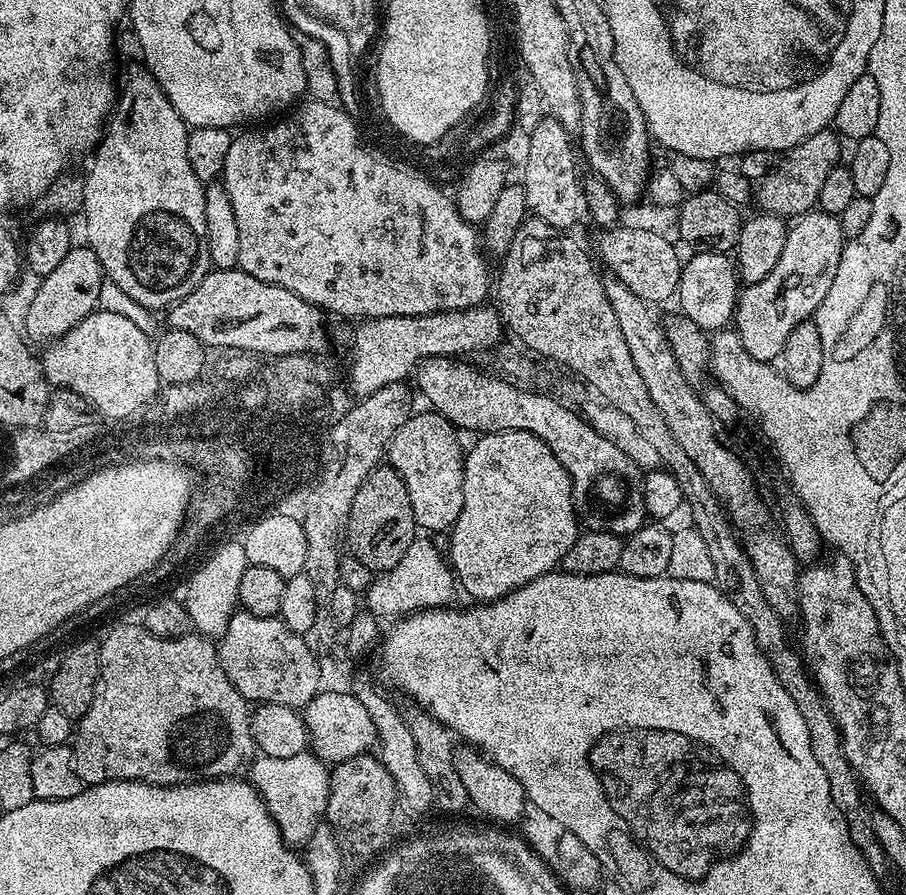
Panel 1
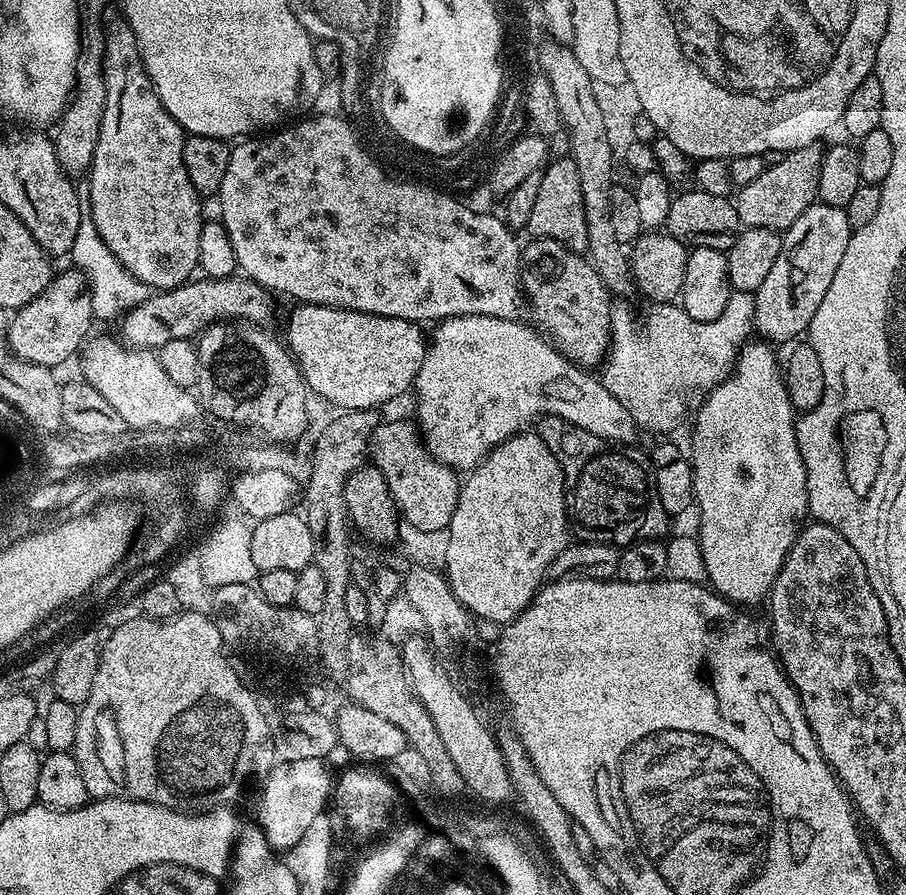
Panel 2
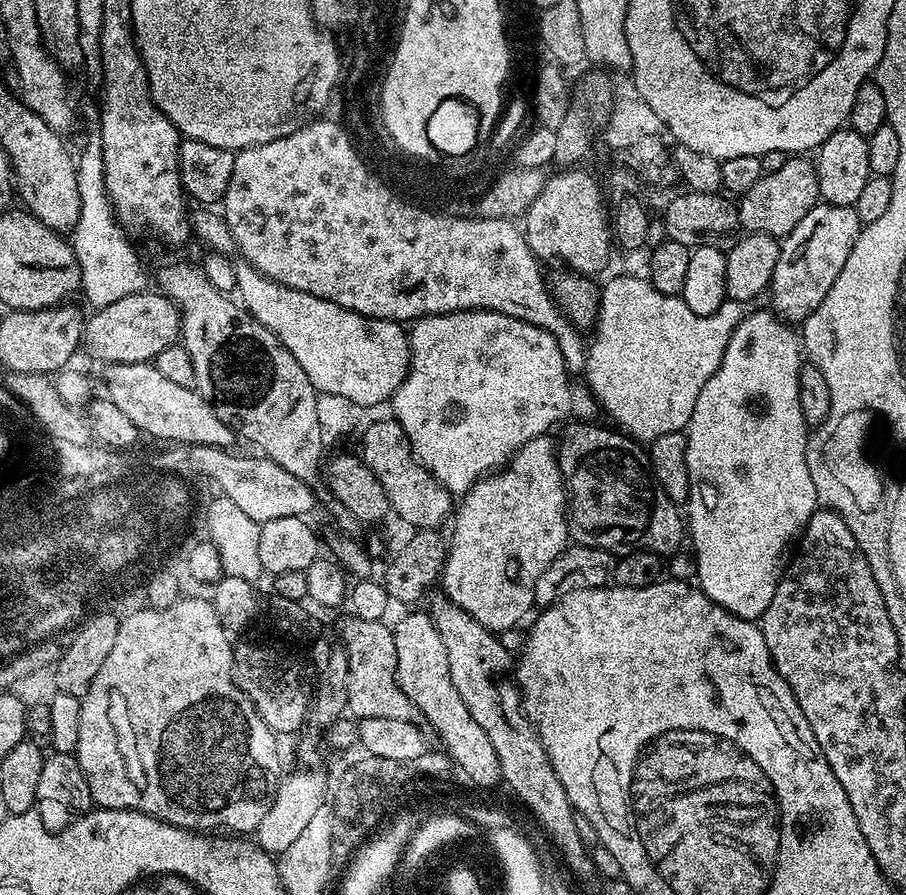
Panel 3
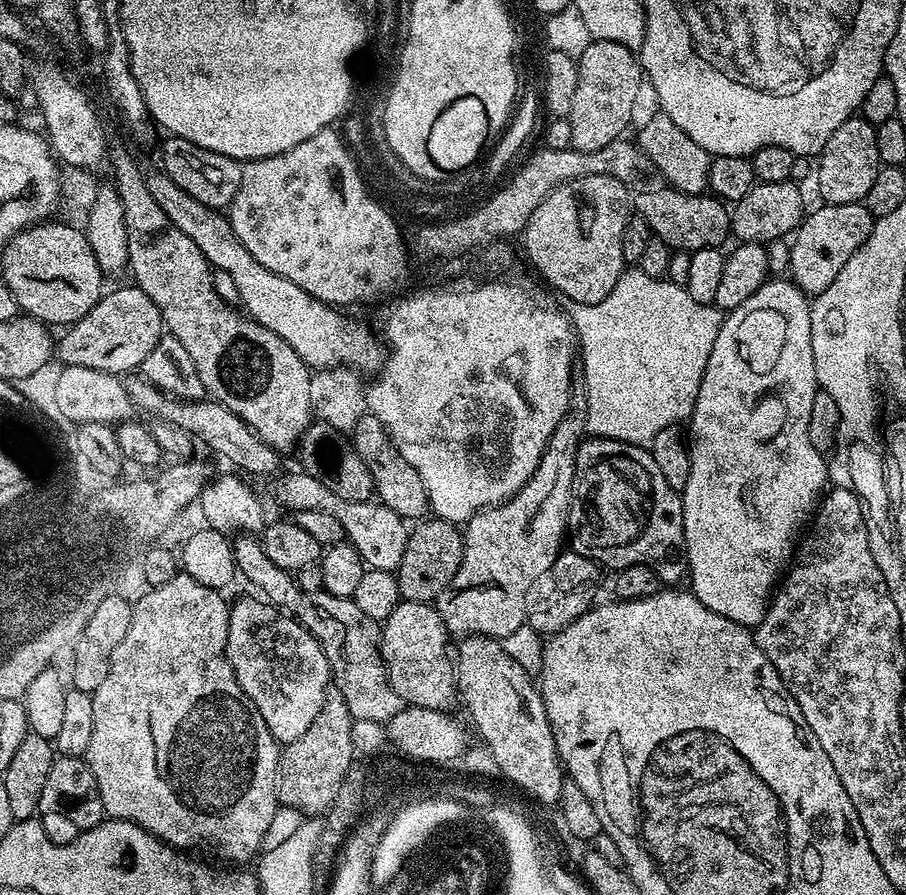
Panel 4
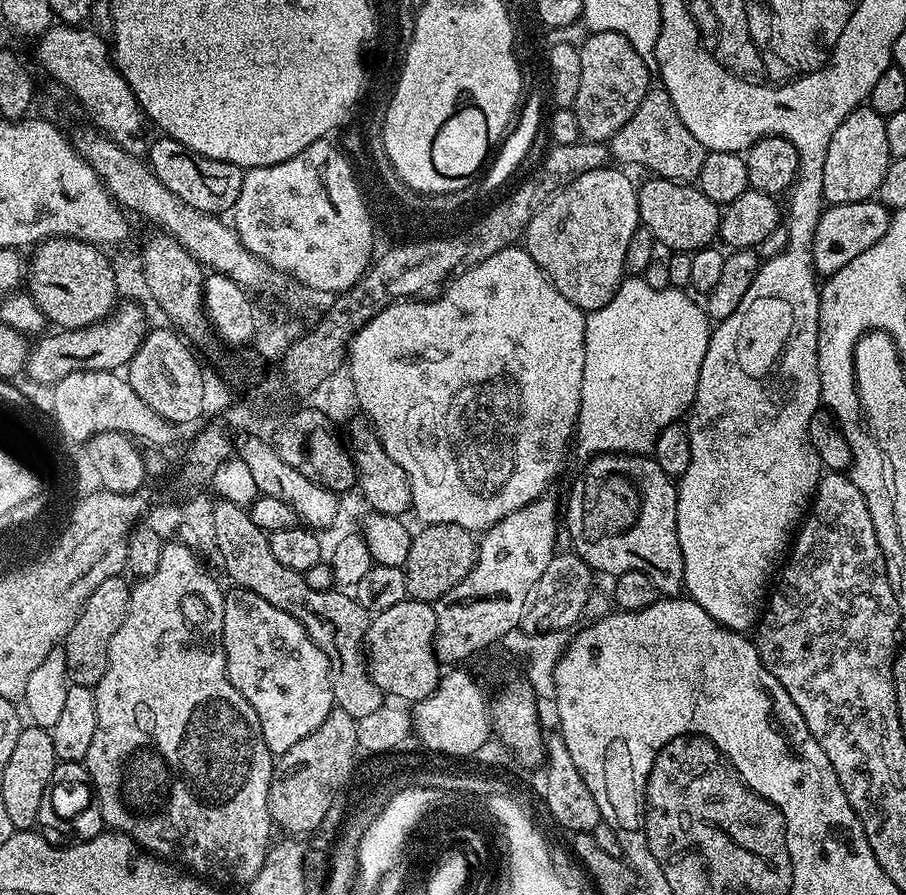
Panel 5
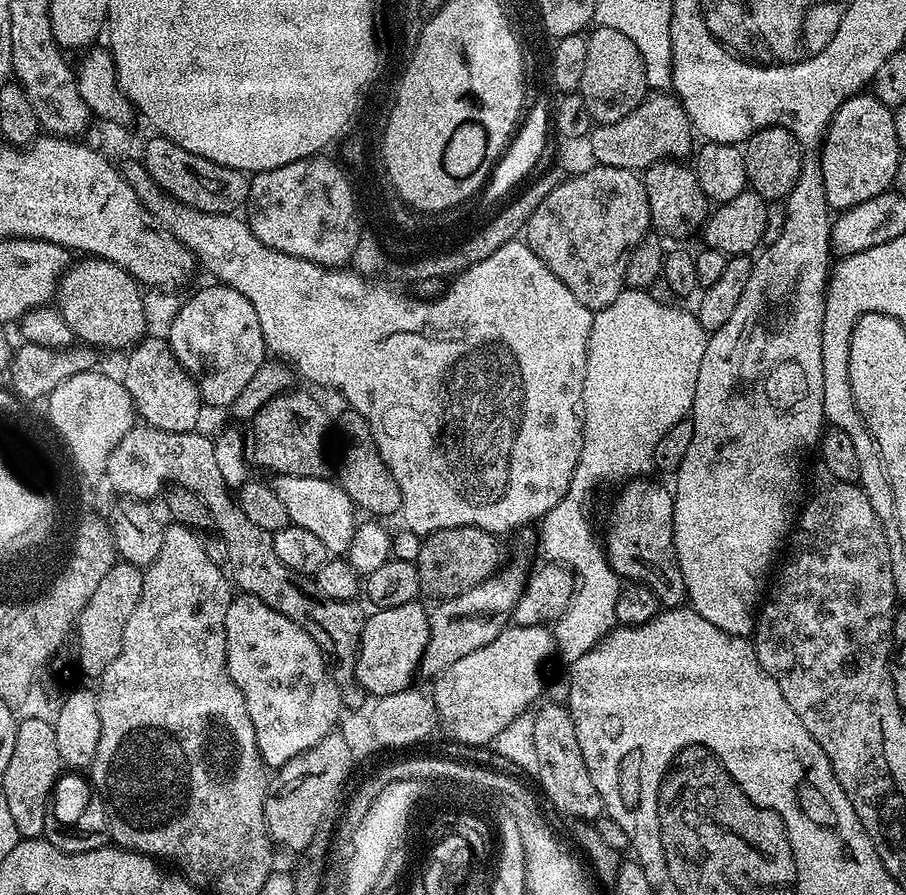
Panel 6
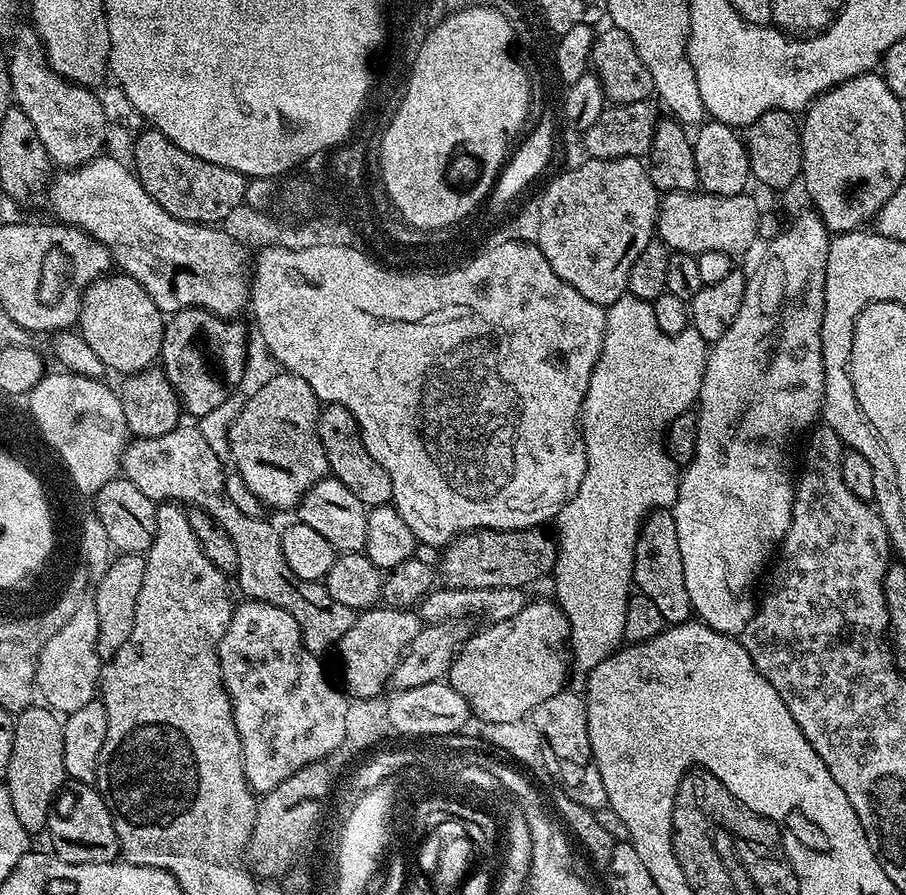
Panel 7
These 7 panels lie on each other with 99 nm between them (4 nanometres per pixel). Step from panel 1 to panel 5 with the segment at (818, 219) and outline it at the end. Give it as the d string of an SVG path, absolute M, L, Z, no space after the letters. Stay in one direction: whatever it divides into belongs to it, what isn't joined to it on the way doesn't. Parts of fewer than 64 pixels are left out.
M873 198L849 204L833 204L825 207L818 226L814 230L812 242L812 267L821 277L833 276L850 258L858 258L862 250L870 250L884 237L890 219L889 209Z

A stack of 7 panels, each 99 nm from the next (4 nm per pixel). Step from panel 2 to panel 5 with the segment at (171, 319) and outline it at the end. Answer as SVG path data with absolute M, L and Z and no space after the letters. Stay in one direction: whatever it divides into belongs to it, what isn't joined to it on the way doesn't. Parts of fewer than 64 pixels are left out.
M133 302L121 303L105 320L99 320L96 324L91 324L85 328L56 330L53 331L53 336L48 336L49 334L41 335L31 345L28 360L24 363L24 372L27 379L34 381L34 383L54 386L62 378L69 376L71 372L110 372L123 369L138 350L149 328L148 319L139 304Z

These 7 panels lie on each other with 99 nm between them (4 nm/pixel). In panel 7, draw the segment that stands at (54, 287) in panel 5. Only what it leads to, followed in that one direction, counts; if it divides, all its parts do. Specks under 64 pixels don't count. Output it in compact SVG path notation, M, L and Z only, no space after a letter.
M109 274L101 276L84 291L84 297L80 303L78 331L86 338L86 343L94 349L94 354L102 358L104 367L109 373L120 372L119 375L125 377L153 367L159 361L165 323L165 313L161 312L158 306L154 306L154 298L146 294L146 290L140 283L123 274Z

